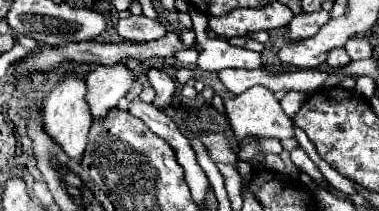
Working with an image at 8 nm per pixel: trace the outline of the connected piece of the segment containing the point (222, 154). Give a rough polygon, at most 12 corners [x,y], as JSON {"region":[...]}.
{"region":[[204,133],[200,139],[208,147],[212,161],[238,165],[236,153],[224,135]]}

